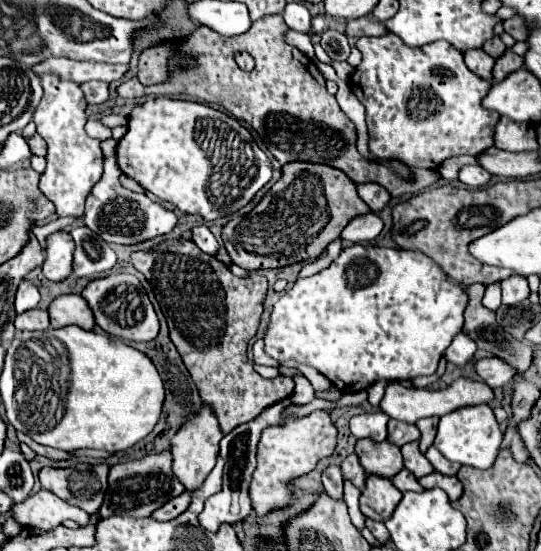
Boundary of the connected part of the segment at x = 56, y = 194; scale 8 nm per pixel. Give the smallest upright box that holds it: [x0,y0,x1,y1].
[33,76,103,218]

